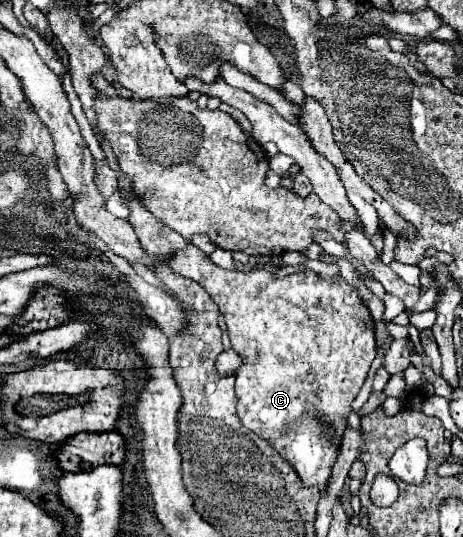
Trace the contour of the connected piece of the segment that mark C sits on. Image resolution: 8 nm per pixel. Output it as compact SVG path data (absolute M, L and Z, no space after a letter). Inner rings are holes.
M194 245L176 253L170 267L182 277L200 283L224 315L232 349L244 359L244 365L236 371L236 415L242 425L266 439L290 461L304 485L318 485L320 493L324 493L334 457L338 455L338 445L346 431L350 403L364 385L376 357L374 321L358 289L344 279L322 279L314 271L298 271L286 277L274 277L272 271L266 269L252 269L248 273L236 269L226 271L214 265L212 259Z

